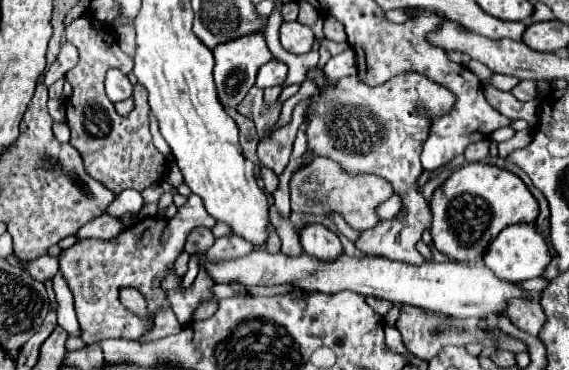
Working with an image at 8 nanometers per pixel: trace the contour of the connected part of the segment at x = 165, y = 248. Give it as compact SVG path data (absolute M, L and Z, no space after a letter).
M191 195L187 203L177 211L173 219L167 217L145 217L123 231L119 237L103 241L103 239L83 239L63 249L59 255L59 271L67 281L73 299L75 311L81 325L81 339L85 343L97 343L103 339L139 339L147 325L135 313L127 311L119 301L119 287L137 287L143 291L149 303L149 313L155 315L157 307L169 307L165 295L161 291L159 281L173 267L177 255L183 251L185 237L193 227L209 227L213 229L217 219L213 219L199 195Z

